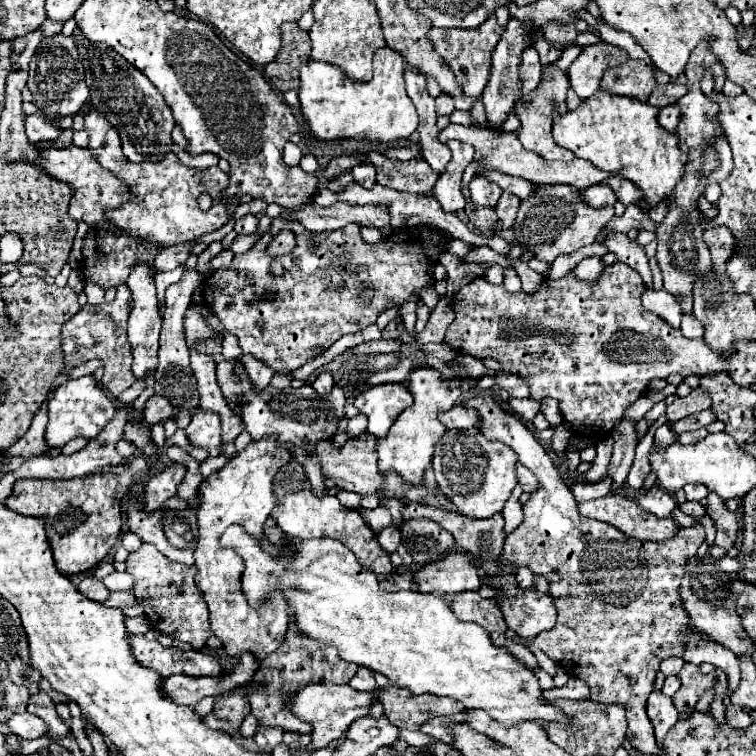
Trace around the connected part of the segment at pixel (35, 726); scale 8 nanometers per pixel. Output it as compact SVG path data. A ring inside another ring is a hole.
M14 714L10 720L8 720L8 726L10 730L28 740L28 738L40 738L40 736L46 736L46 724L42 724L42 720L38 720L38 716L34 714Z

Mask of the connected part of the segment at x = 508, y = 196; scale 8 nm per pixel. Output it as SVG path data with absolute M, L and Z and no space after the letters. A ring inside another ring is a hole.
M502 192L500 200L498 200L498 204L496 204L496 214L498 214L500 222L504 224L504 230L512 228L518 208L520 208L520 200L518 200L512 192Z

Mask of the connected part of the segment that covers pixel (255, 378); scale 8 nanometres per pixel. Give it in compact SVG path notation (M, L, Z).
M240 356L240 360L242 360L242 364L246 366L250 380L252 380L252 382L256 382L256 386L258 386L258 388L264 388L264 386L268 386L268 384L270 384L270 380L272 380L274 372L272 372L268 366L260 364L260 362L258 362L258 358L254 358L254 356Z

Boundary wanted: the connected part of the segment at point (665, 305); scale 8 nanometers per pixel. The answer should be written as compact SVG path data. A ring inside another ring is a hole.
M644 290L642 294L642 306L660 318L664 318L668 324L674 328L680 328L680 318L682 318L682 308L678 300L666 292L666 290Z

